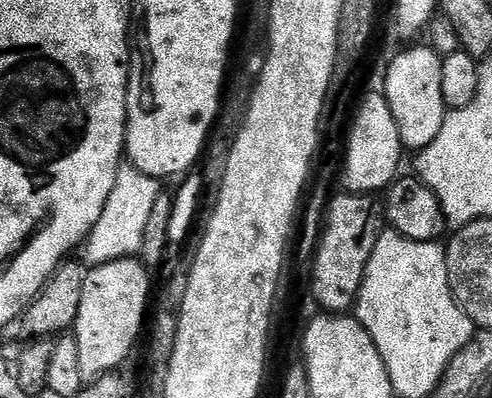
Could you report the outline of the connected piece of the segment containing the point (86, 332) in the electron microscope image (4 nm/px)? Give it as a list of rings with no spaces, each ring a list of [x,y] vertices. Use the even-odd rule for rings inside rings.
[[[138,258],[110,261],[87,271],[84,290],[80,294],[80,310],[72,329],[76,346],[80,349],[83,381],[98,380],[104,374],[121,369],[130,351],[137,346],[152,300],[149,271],[151,269]]]

